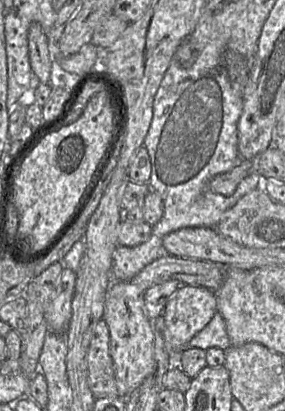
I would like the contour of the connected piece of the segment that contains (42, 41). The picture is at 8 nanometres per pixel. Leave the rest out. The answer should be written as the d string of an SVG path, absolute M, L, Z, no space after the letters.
M33 23L28 31L29 60L40 83L48 84L52 70L52 55L47 37L40 24Z

